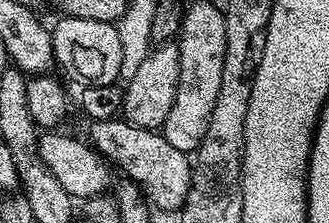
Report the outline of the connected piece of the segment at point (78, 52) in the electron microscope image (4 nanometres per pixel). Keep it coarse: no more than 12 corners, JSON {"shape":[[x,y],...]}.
{"shape":[[63,16],[55,62],[79,86],[119,80],[116,25]]}

